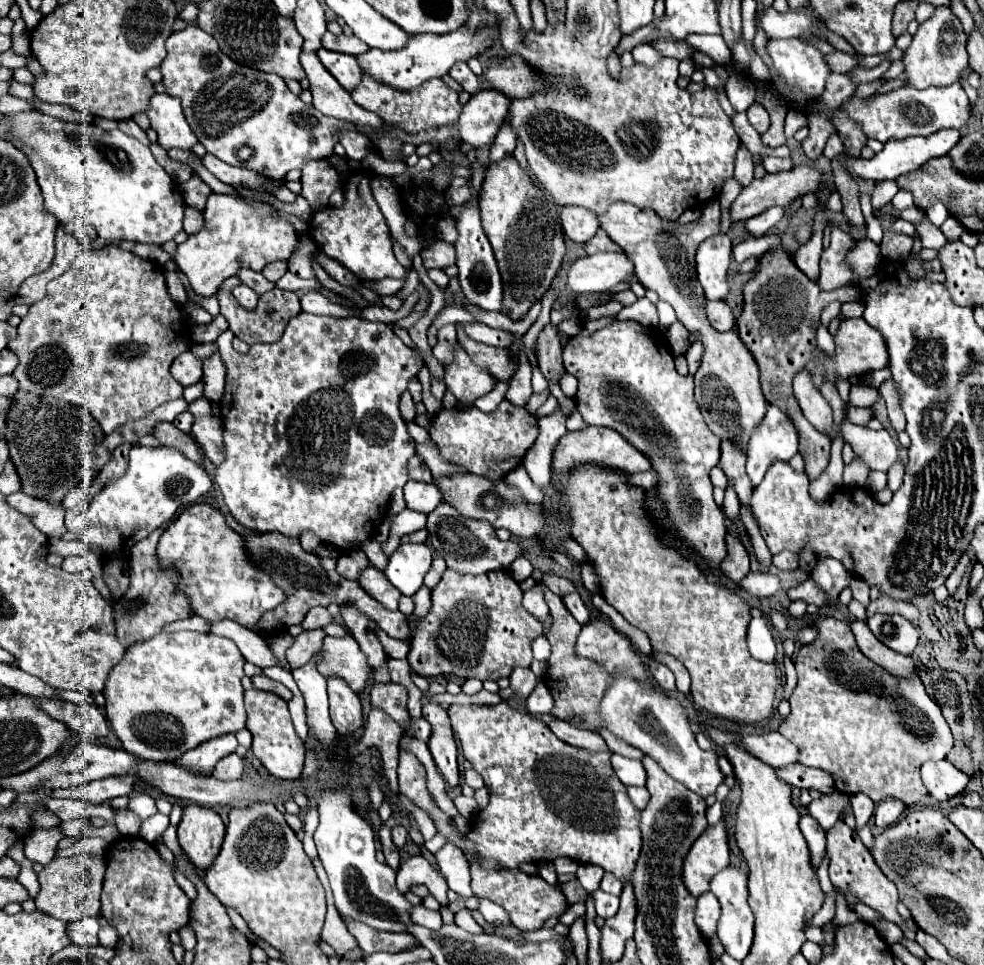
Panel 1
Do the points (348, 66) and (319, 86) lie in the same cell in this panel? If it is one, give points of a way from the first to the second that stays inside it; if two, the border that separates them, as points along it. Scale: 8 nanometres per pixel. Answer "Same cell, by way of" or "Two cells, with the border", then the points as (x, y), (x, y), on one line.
Two cells, with the border (316, 52), (322, 65), (334, 76), (334, 79), (346, 91), (351, 92)

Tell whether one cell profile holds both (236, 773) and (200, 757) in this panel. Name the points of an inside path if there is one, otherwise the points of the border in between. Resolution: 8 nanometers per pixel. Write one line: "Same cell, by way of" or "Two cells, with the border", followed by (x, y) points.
Two cells, with the border (212, 776), (214, 767), (218, 764), (218, 761), (221, 761), (224, 757), (230, 756), (232, 753), (235, 753)

